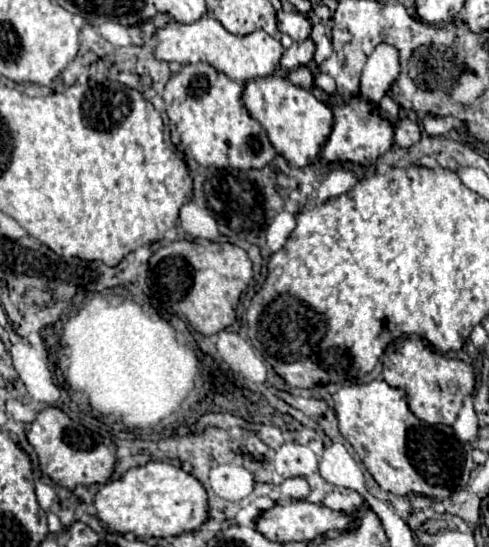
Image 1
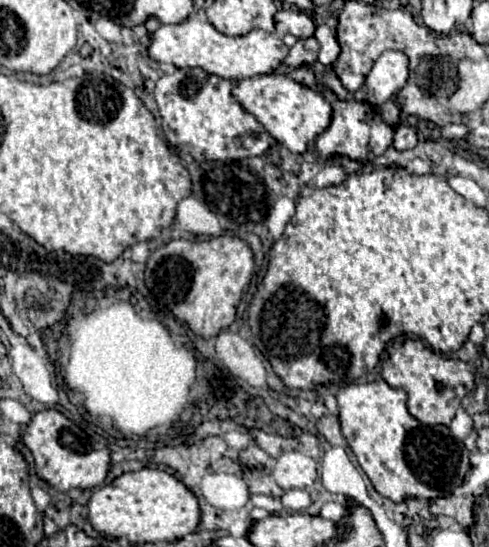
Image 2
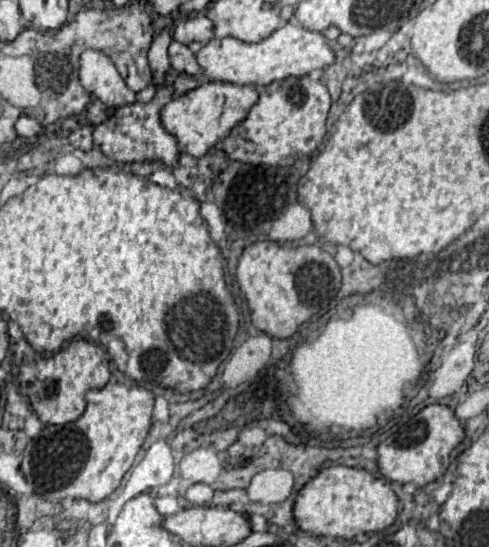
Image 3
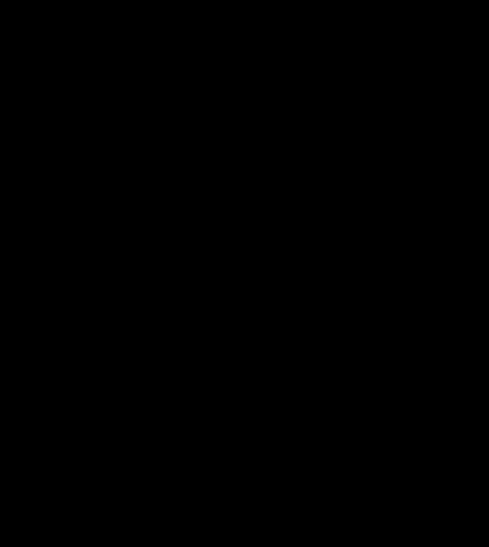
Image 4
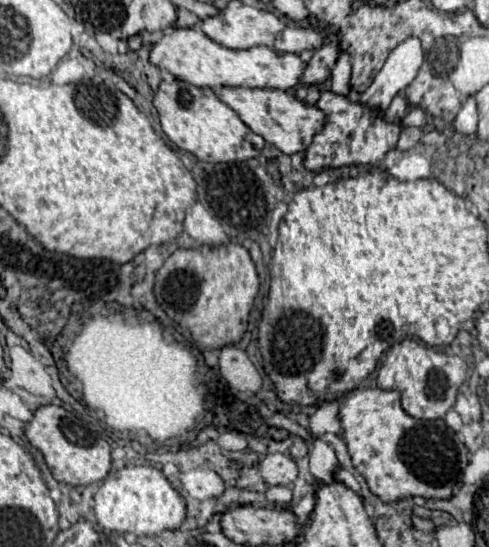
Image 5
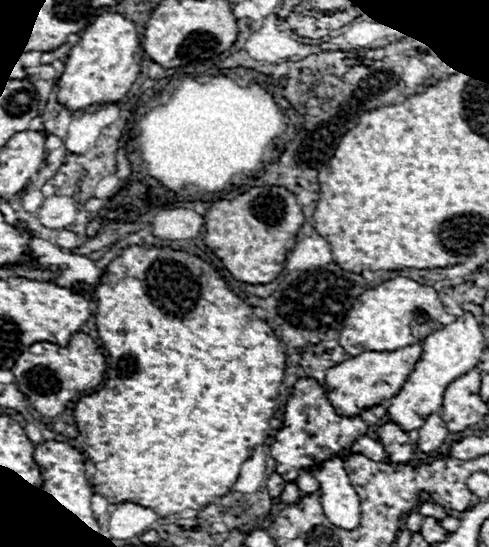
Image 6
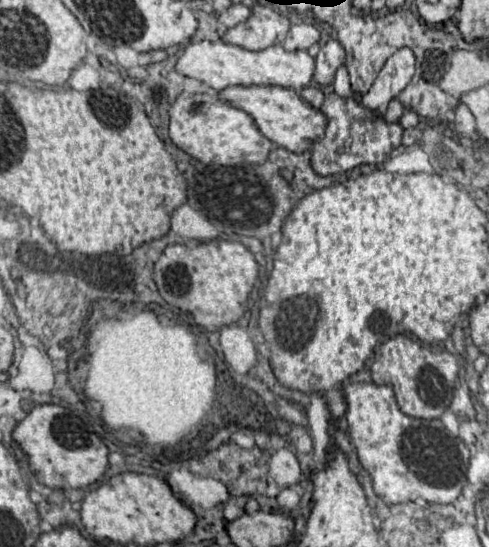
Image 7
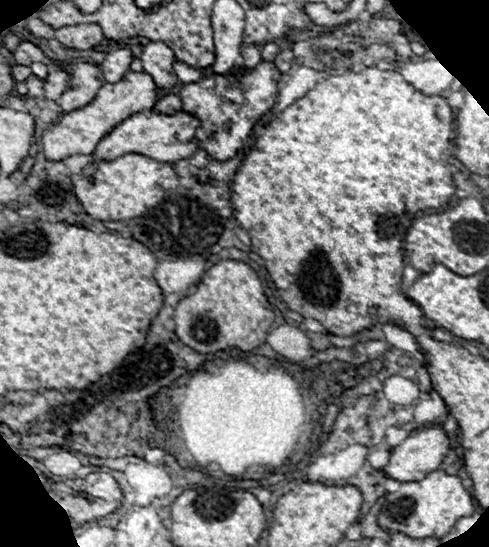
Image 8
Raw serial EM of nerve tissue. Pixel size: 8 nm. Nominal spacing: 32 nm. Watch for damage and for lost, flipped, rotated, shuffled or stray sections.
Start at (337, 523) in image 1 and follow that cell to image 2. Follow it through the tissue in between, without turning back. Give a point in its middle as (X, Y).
(283, 534)

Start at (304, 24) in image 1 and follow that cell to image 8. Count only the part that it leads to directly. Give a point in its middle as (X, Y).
(117, 63)

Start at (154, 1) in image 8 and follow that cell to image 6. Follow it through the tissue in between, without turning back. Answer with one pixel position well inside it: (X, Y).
(429, 508)

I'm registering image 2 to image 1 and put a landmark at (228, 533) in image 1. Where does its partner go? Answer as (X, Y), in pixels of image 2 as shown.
(223, 543)

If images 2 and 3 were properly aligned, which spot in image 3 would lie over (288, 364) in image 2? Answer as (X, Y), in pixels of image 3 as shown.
(200, 366)

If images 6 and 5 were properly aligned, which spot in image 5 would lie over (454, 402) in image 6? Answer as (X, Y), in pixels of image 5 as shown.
(248, 37)

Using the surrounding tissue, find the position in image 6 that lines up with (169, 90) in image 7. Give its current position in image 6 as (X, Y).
(450, 300)

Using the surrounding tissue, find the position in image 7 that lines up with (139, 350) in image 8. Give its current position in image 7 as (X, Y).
(121, 256)

